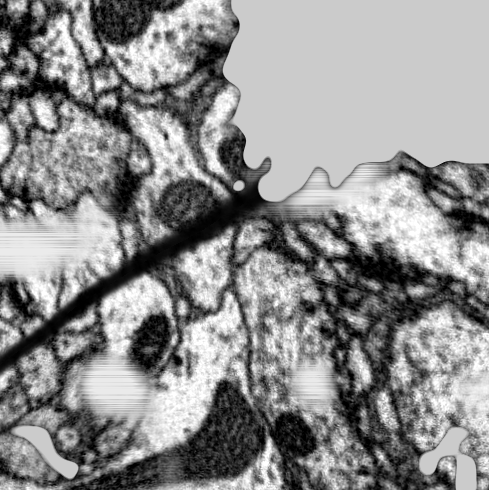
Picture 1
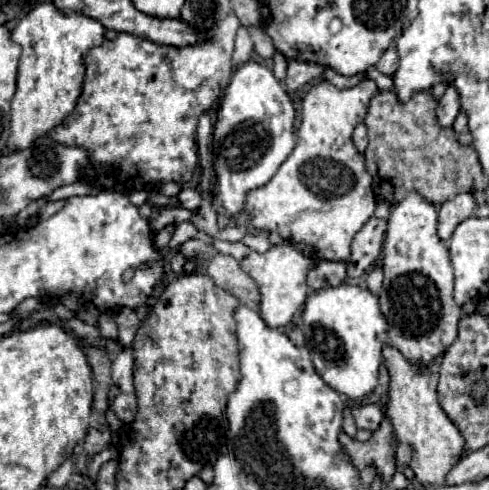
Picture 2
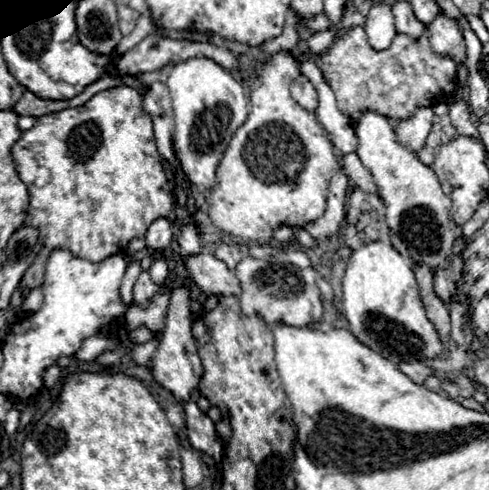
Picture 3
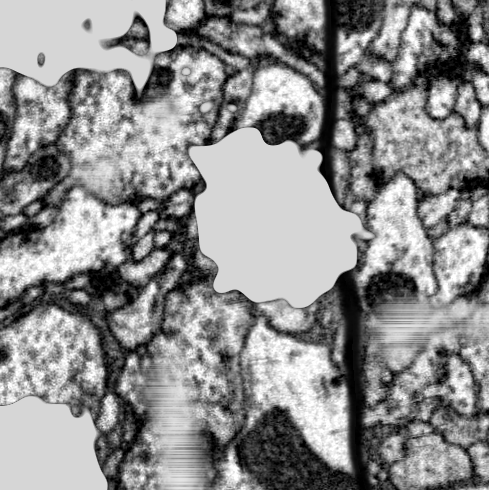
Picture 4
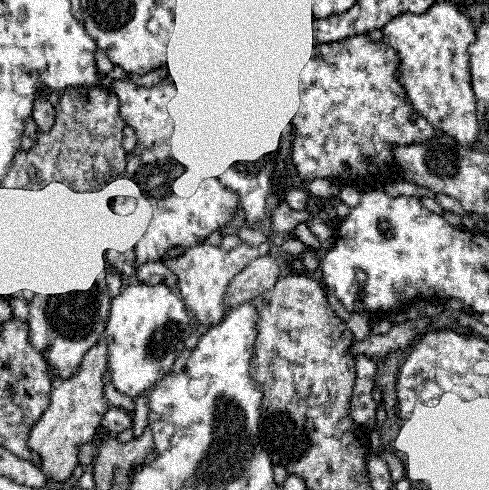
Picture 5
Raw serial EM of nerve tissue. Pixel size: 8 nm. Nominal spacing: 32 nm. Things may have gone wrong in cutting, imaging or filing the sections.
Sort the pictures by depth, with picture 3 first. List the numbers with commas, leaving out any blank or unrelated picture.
3, 4, 1, 2, 5

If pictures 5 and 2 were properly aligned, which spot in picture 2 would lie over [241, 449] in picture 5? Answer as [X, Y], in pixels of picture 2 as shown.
[247, 449]

